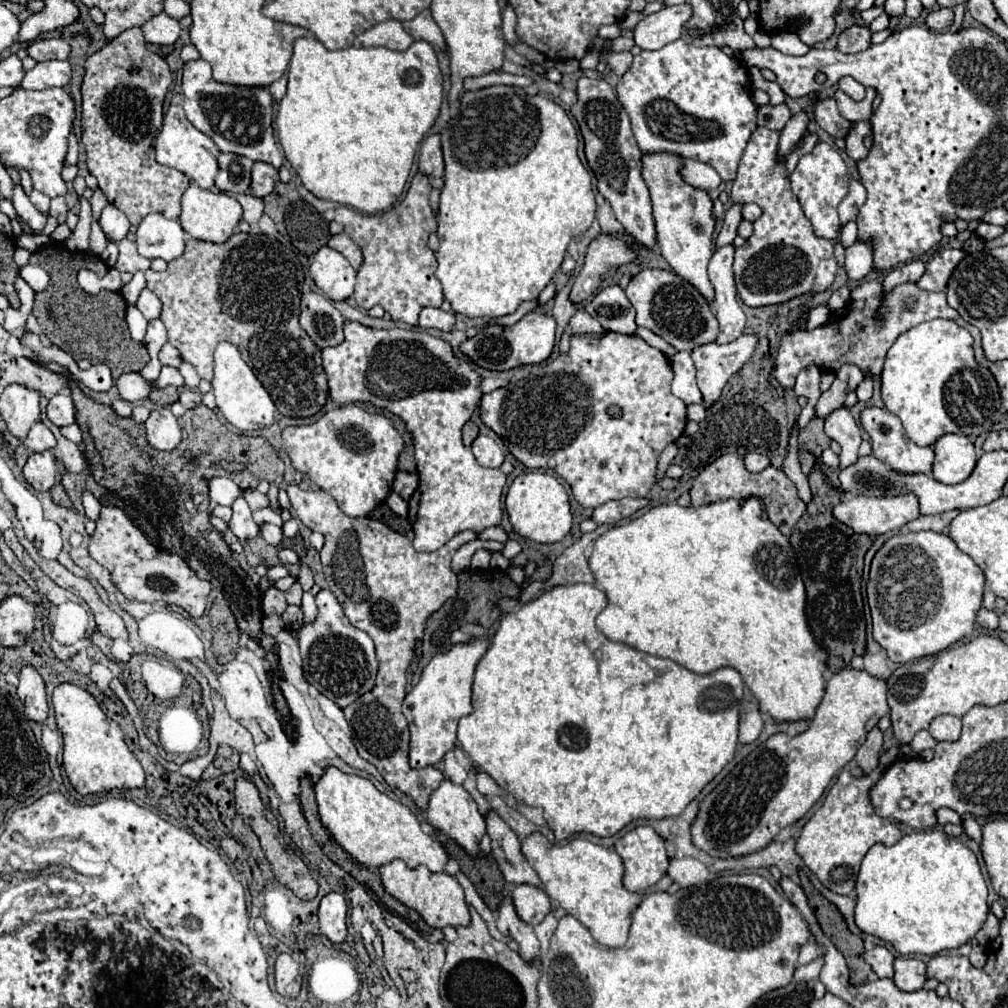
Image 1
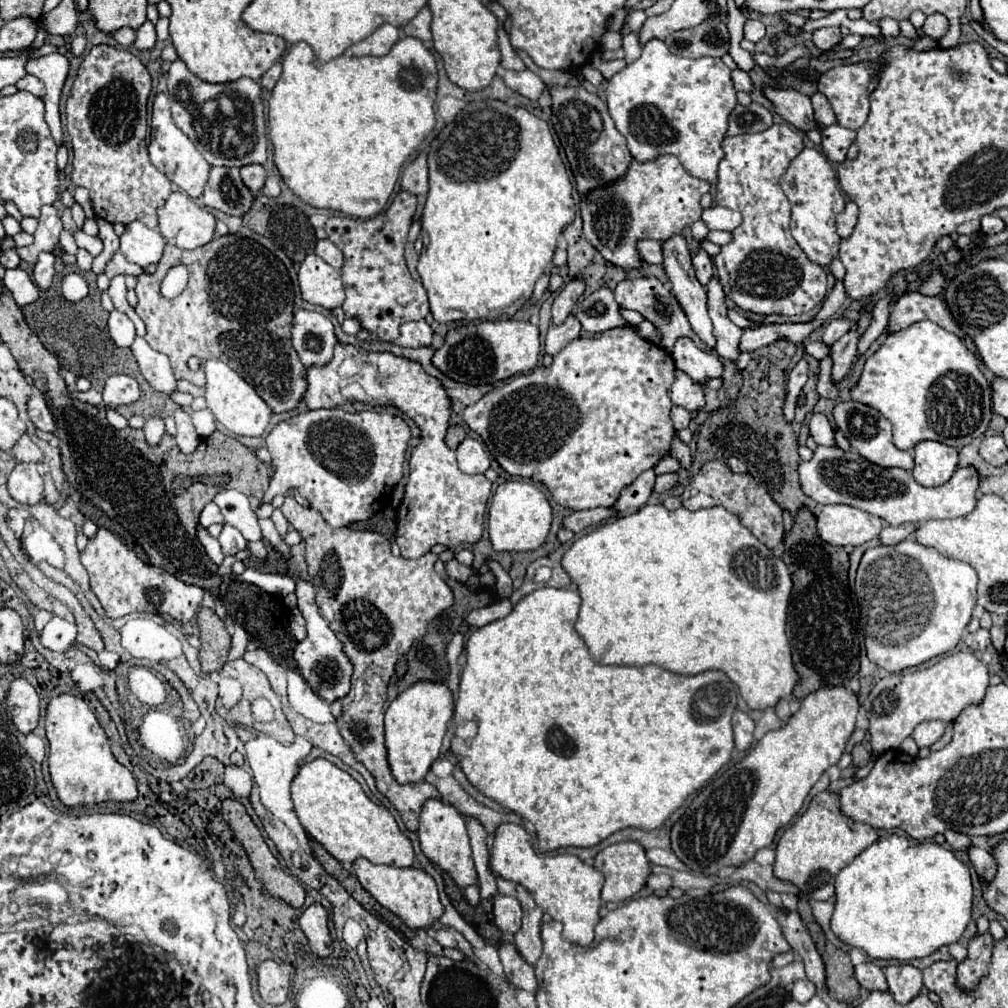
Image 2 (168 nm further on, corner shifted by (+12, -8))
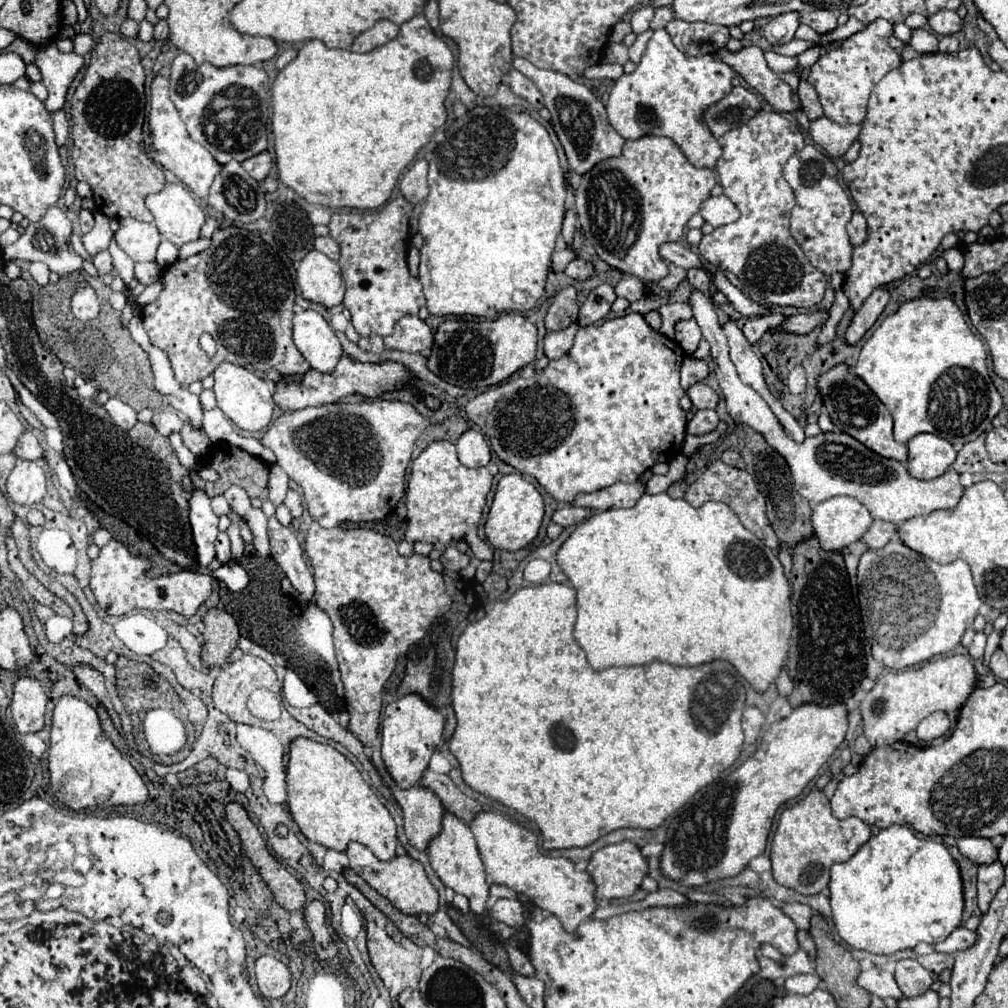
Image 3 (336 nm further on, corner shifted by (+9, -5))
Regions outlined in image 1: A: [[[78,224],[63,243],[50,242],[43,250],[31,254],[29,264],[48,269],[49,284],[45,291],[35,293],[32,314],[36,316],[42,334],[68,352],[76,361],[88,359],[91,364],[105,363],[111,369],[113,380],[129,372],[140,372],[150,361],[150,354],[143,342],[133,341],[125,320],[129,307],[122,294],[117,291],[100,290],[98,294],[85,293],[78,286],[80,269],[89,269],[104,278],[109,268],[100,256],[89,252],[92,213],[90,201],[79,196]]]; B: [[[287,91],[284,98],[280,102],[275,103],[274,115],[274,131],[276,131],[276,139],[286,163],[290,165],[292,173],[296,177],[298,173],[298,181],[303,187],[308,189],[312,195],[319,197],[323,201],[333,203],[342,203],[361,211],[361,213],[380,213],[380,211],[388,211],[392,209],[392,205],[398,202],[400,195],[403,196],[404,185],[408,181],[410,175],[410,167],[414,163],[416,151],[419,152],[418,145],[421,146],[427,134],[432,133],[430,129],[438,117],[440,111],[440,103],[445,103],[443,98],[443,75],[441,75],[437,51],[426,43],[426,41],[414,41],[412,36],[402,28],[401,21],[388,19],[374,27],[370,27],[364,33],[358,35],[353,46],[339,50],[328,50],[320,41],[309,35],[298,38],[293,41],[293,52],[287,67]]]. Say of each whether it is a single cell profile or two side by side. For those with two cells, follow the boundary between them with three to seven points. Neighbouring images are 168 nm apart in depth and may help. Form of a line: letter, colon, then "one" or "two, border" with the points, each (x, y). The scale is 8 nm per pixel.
A: two, border (64, 243), (69, 250), (88, 252)
B: two, border (415, 42), (402, 51), (392, 50), (385, 46), (353, 46)

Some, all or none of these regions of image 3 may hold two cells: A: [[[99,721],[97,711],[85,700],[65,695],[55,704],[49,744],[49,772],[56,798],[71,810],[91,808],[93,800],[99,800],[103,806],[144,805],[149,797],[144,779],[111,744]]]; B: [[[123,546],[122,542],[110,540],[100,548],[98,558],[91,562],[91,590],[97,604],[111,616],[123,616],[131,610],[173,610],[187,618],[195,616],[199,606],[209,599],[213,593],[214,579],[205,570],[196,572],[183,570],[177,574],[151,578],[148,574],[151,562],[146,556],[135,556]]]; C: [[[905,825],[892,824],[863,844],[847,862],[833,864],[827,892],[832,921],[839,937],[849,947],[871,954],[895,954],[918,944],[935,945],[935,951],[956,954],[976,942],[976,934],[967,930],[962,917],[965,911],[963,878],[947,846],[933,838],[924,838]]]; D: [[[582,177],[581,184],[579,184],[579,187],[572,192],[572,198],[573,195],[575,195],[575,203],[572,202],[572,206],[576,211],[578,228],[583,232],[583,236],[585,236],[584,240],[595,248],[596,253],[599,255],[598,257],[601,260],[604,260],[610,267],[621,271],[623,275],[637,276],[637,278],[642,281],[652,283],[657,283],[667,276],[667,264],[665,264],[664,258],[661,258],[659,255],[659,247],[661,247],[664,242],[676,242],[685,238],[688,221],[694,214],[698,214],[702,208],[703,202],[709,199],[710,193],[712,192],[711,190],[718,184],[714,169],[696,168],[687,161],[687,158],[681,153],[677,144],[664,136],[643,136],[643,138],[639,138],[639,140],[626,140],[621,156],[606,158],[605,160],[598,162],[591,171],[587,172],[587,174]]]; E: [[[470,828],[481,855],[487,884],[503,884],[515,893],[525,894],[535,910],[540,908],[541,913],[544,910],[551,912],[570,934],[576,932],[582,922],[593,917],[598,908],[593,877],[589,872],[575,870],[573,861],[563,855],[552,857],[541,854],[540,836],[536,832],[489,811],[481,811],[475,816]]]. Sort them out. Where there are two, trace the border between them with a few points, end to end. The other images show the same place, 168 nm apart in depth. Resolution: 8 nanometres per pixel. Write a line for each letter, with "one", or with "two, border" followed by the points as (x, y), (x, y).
A: one
B: one
C: two, border (962, 925), (959, 925), (947, 937), (933, 943)
D: one
E: one

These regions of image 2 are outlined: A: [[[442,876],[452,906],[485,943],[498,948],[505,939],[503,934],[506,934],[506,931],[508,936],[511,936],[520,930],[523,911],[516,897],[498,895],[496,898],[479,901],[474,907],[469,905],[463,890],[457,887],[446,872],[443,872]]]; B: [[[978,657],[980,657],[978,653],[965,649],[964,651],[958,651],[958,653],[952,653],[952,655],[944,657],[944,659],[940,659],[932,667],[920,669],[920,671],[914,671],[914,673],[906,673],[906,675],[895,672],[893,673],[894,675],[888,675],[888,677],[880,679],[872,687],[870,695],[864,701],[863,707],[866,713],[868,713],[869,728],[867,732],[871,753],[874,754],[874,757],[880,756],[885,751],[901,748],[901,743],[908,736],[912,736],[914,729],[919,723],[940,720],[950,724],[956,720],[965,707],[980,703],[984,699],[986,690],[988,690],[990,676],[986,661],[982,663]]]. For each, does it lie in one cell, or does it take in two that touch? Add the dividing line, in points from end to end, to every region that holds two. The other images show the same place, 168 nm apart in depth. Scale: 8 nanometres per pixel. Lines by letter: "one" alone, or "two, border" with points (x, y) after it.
A: two, border (493, 898), (493, 922), (503, 933)
B: one

